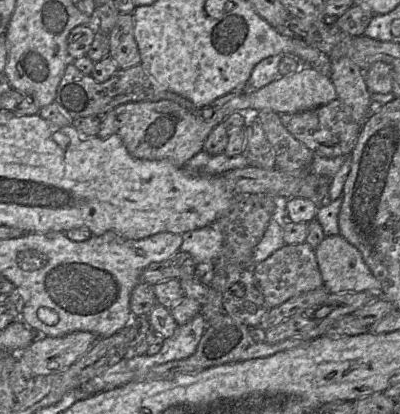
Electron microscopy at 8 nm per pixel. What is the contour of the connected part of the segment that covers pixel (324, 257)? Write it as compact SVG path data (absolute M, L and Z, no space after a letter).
M340 235L325 237L315 249L315 256L324 286L330 293L366 291L381 294L381 283L364 262L360 251Z

